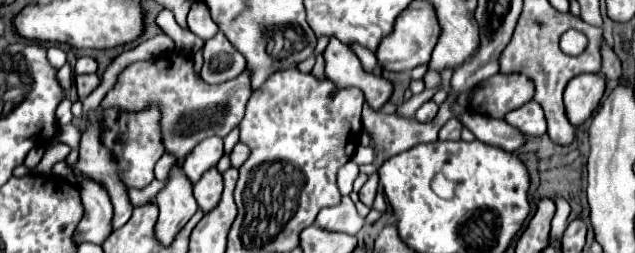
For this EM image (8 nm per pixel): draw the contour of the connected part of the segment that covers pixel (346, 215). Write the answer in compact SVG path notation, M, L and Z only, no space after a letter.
M343 196L337 206L323 208L317 214L315 224L329 232L345 232L355 236L363 226L363 218L357 214L353 200L349 196Z

